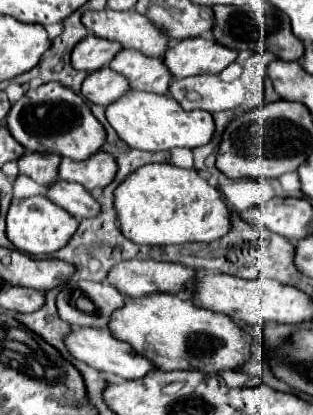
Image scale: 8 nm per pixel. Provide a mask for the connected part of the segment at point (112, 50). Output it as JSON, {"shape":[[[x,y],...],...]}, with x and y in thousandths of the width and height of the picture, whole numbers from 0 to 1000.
{"shape":[[[288,80],[268,94],[256,94],[243,113],[230,118],[230,161],[243,161],[249,171],[294,176],[345,157],[383,118],[390,118],[383,104],[345,99],[345,94],[326,94]]]}

